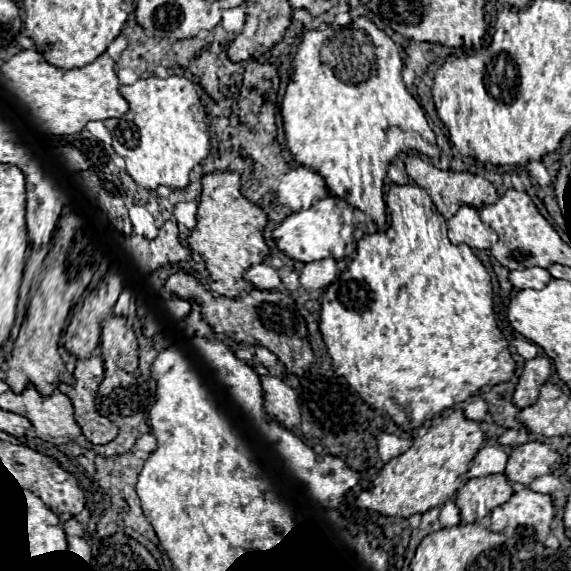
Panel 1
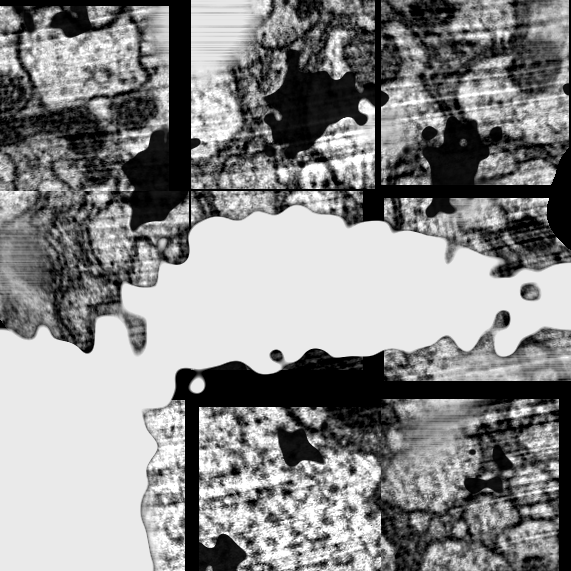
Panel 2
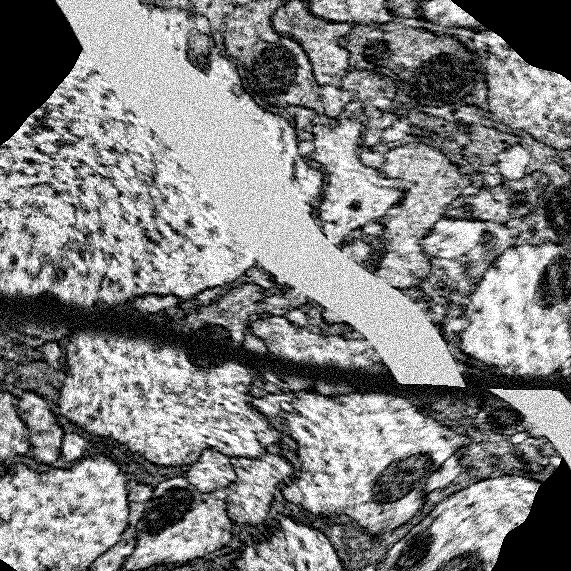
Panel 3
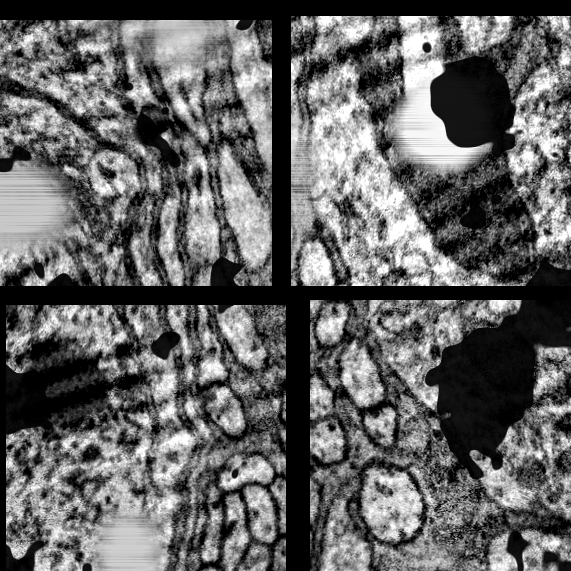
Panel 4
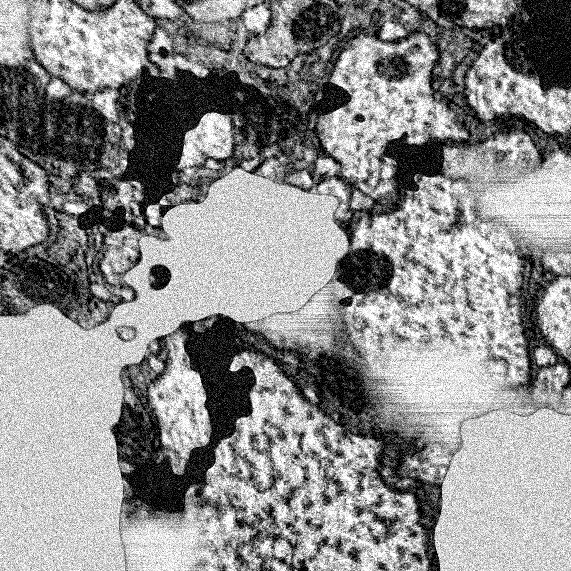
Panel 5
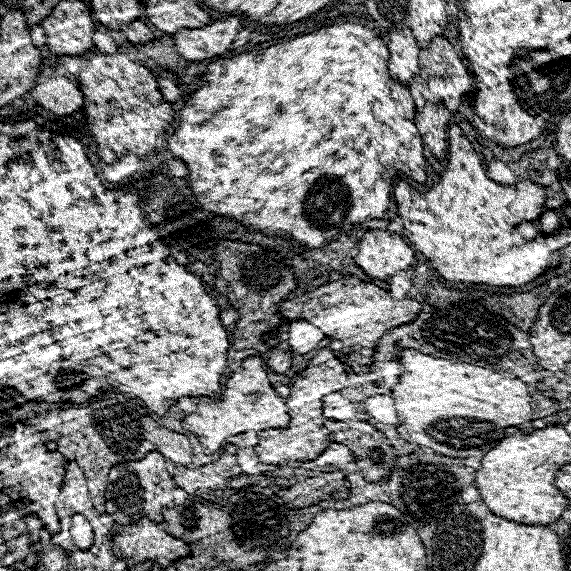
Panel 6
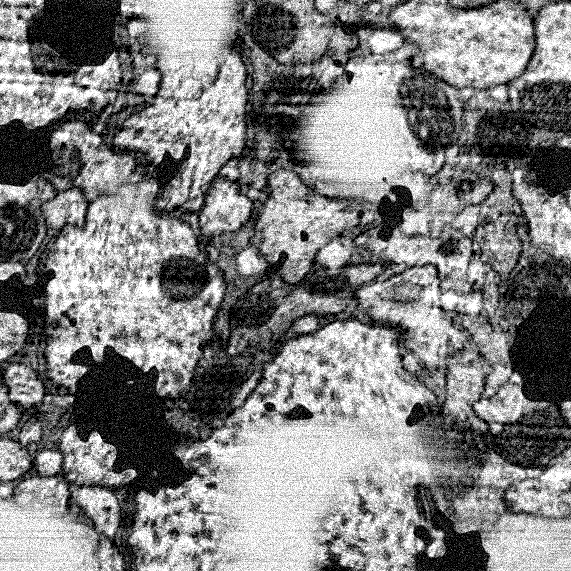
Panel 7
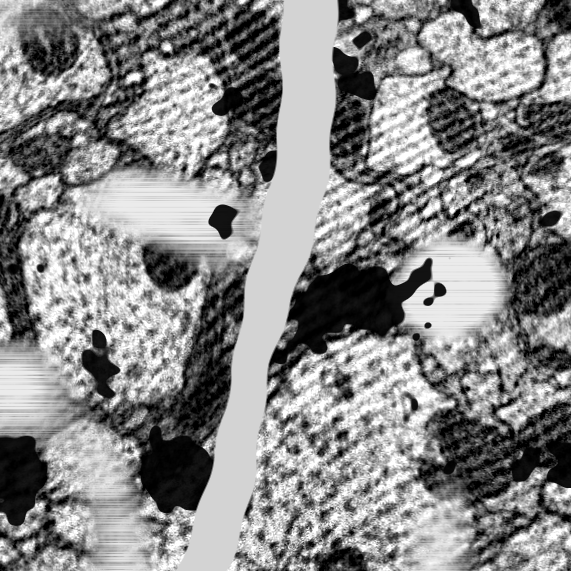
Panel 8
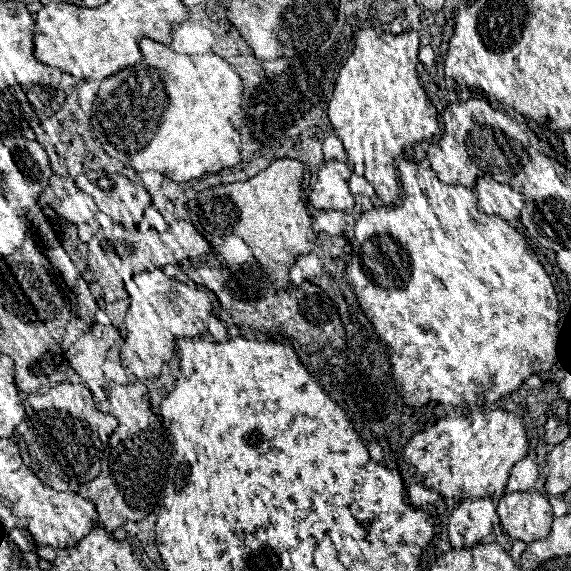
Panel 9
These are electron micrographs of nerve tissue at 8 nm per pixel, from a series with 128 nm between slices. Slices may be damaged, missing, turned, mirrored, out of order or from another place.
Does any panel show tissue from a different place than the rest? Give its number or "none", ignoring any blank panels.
4

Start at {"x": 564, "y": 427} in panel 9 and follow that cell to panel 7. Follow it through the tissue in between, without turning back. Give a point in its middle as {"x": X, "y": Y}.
{"x": 30, "y": 431}

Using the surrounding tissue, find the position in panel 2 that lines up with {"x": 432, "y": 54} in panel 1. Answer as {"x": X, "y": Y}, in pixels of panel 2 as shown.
{"x": 460, "y": 55}

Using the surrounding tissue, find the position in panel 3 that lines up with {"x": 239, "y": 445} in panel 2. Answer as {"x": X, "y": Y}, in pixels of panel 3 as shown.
{"x": 170, "y": 240}

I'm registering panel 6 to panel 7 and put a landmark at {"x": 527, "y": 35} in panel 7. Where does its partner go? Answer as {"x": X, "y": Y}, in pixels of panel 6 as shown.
{"x": 529, "y": 515}

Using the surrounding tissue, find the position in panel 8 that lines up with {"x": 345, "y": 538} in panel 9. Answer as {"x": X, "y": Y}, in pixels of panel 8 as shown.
{"x": 253, "y": 556}

